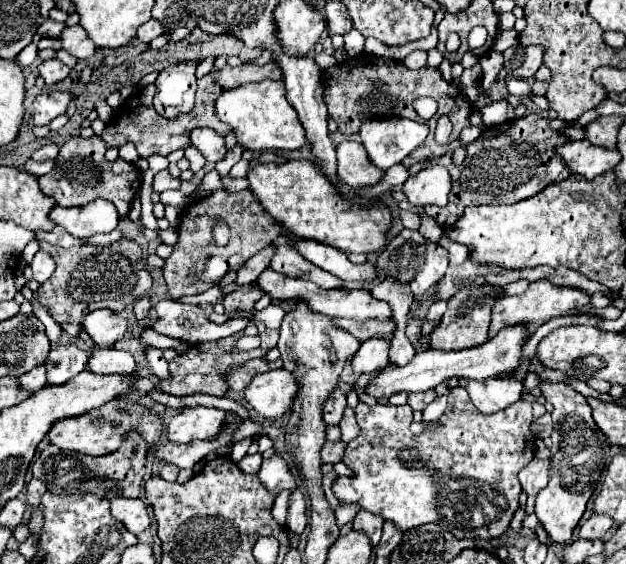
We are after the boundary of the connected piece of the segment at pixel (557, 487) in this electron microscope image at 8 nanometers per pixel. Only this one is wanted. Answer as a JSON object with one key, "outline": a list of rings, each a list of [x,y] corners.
{"outline":[[[540,382],[540,392],[554,406],[552,420],[552,458],[550,458],[550,482],[536,496],[536,516],[552,542],[568,544],[572,530],[580,522],[586,504],[596,488],[596,482],[606,466],[606,452],[610,450],[604,434],[592,420],[590,406],[582,394],[564,382]]]}

